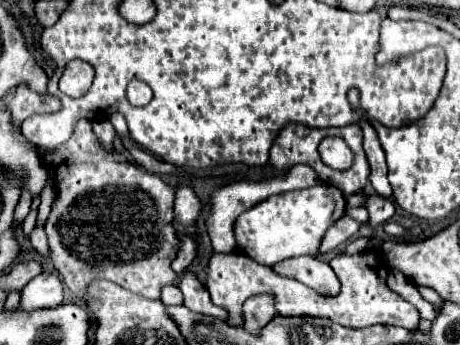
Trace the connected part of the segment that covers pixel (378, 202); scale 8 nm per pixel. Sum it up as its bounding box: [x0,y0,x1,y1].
[366,195,394,227]

